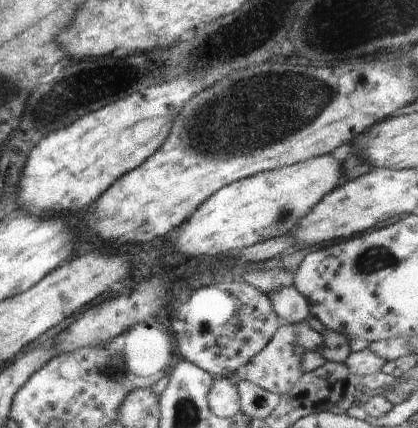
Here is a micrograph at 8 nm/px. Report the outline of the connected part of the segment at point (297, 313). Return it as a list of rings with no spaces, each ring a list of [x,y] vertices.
[[[284,286],[269,295],[278,319],[288,324],[304,323],[309,307],[304,296],[293,286]]]

